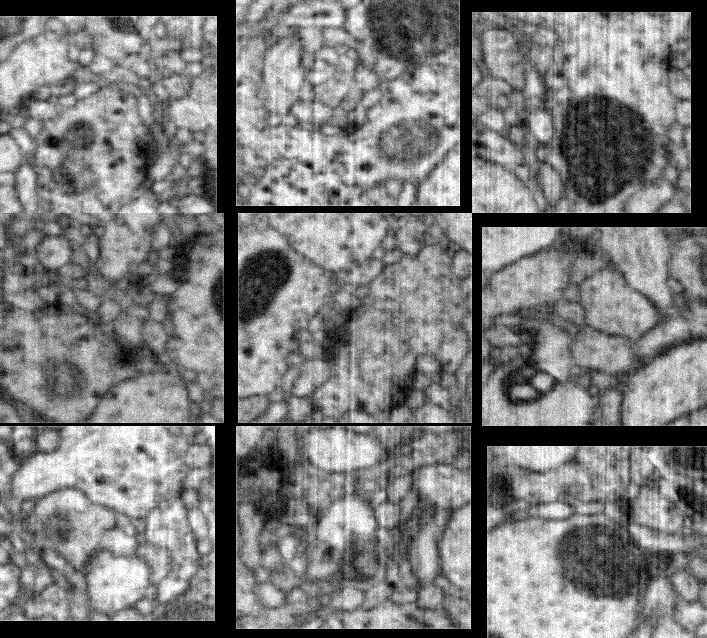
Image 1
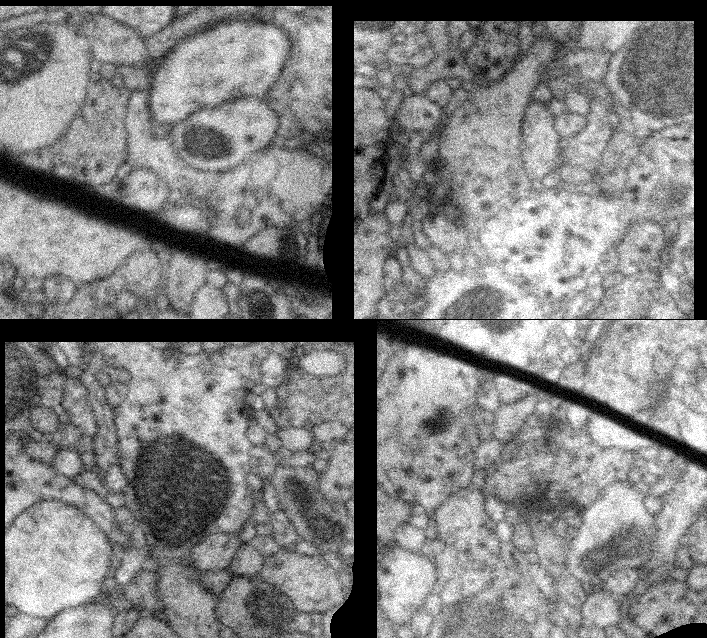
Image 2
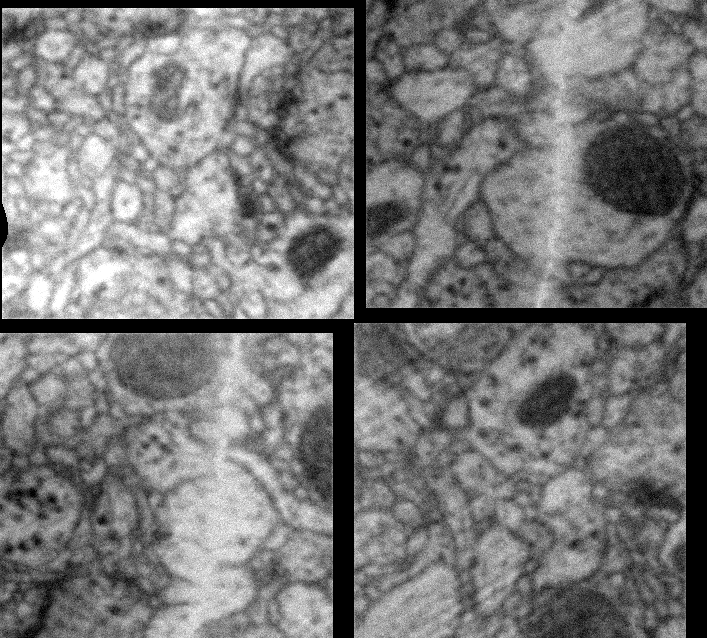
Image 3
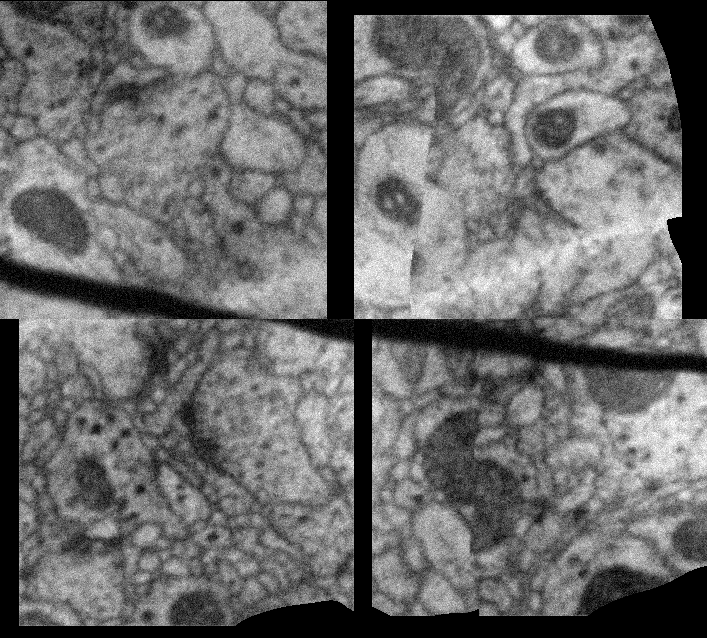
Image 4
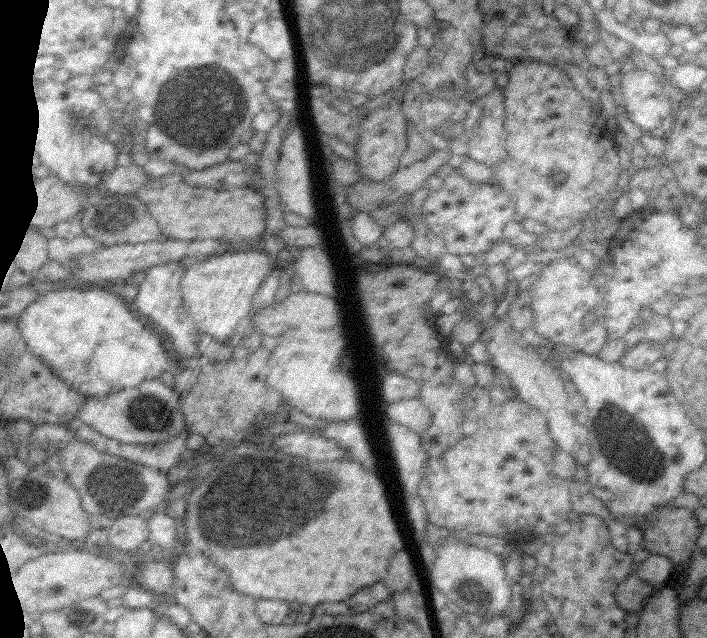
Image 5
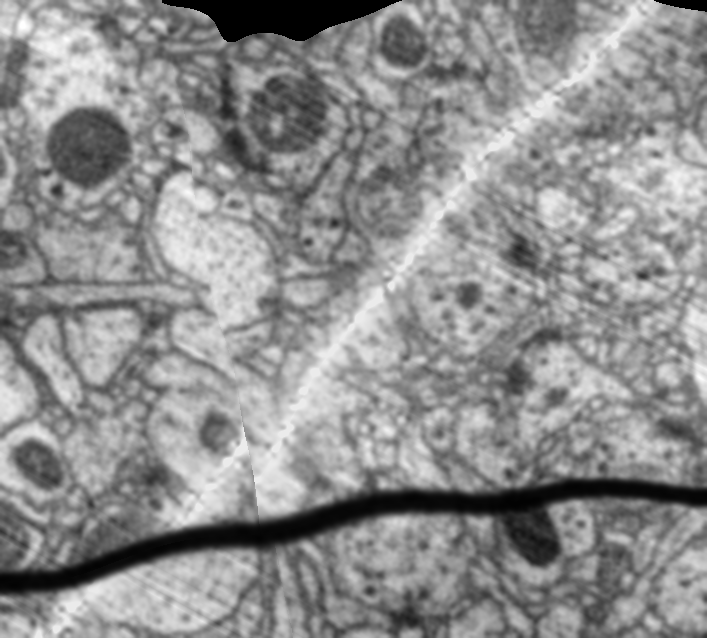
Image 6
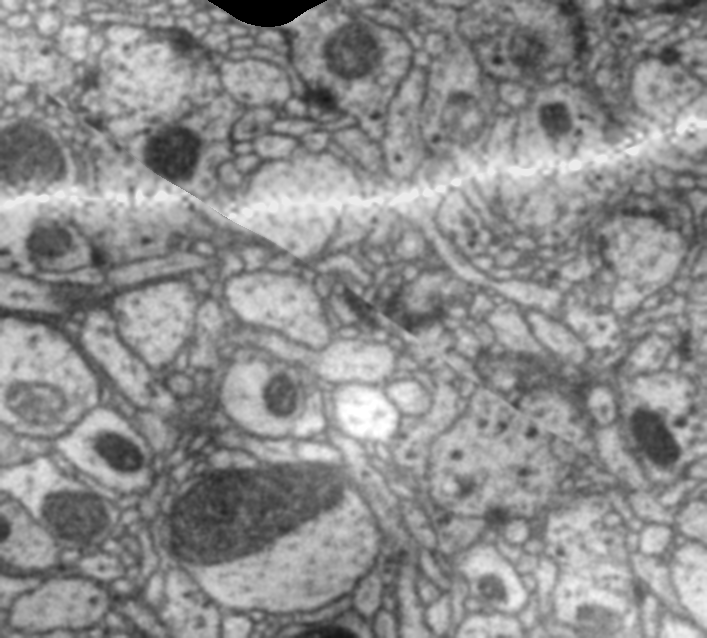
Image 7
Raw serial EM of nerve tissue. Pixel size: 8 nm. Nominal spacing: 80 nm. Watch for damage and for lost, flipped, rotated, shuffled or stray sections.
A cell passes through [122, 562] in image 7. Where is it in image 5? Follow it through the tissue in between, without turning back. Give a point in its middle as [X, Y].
[129, 533]

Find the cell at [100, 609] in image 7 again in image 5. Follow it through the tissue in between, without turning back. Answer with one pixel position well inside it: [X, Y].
[62, 577]

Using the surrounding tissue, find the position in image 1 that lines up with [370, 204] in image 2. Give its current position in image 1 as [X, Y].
[131, 191]

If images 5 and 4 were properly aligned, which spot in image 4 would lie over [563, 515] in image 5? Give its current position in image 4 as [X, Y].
[88, 131]

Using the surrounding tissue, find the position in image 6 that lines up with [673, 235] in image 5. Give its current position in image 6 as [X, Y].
[577, 360]

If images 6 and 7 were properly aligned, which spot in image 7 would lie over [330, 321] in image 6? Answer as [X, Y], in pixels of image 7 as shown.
[396, 239]

